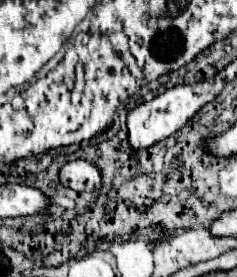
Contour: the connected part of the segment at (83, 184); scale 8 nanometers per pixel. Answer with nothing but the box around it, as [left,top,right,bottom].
[59,160,101,192]

